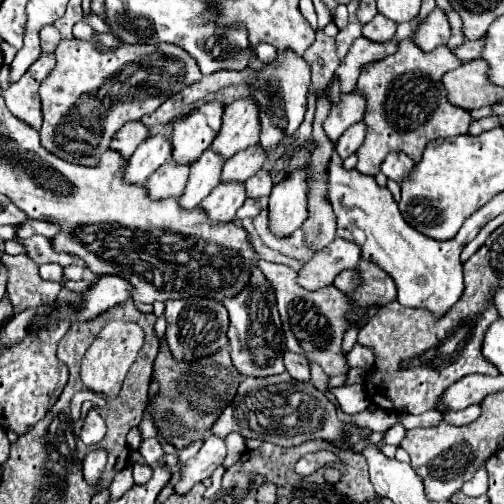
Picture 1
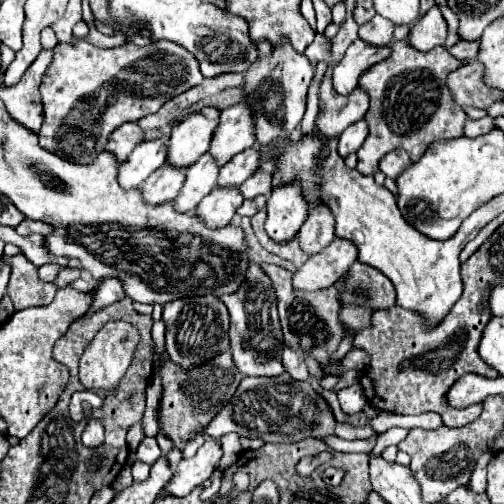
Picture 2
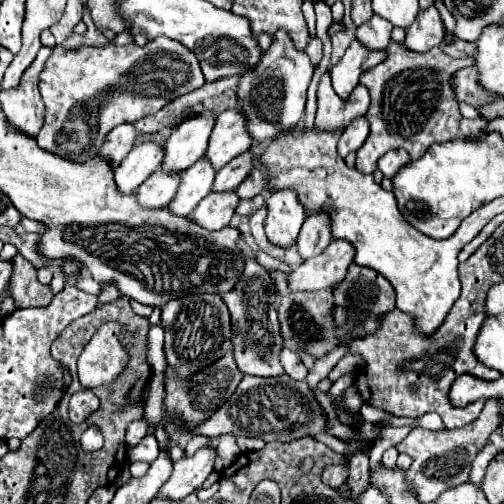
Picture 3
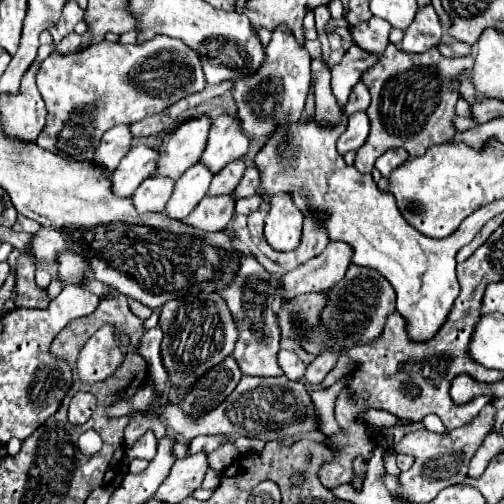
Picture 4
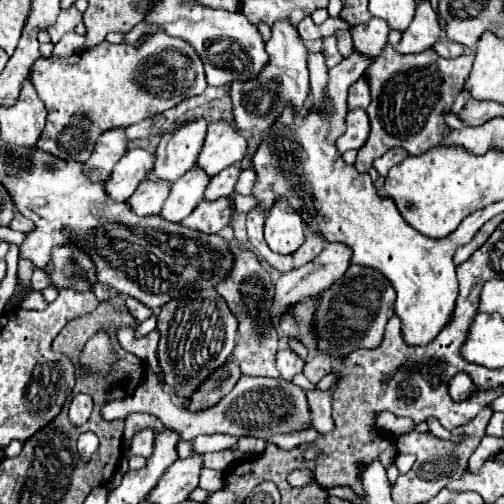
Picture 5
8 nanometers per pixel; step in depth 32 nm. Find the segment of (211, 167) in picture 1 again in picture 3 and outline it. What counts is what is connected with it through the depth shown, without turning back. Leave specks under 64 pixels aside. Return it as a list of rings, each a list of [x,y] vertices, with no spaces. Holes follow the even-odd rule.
[[[204,158],[198,160],[194,166],[182,172],[180,186],[170,200],[168,210],[176,216],[188,216],[196,208],[196,204],[212,190],[214,176],[216,172],[212,172],[210,164],[204,164]]]

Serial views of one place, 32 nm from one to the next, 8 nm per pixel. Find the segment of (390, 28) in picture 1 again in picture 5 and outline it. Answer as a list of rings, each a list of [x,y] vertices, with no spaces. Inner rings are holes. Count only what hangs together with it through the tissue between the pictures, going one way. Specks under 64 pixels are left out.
[[[372,18],[368,24],[350,28],[356,52],[360,52],[366,58],[376,58],[386,46],[388,30],[390,28],[384,24],[384,20],[376,20],[376,18]]]

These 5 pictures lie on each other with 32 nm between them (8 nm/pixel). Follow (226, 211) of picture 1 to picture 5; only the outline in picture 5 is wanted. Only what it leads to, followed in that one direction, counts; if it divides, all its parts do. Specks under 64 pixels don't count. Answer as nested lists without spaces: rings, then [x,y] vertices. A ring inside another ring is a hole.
[[[228,198],[214,200],[214,202],[204,200],[180,224],[202,234],[218,234],[224,226],[230,224],[230,218],[232,218],[232,204]]]

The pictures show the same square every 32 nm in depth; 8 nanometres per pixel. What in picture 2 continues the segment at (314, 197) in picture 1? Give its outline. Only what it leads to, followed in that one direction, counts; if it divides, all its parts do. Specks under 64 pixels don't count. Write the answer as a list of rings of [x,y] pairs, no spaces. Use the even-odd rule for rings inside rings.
[[[312,204],[308,220],[302,224],[298,240],[300,250],[308,256],[322,252],[334,238],[332,212],[324,204]]]

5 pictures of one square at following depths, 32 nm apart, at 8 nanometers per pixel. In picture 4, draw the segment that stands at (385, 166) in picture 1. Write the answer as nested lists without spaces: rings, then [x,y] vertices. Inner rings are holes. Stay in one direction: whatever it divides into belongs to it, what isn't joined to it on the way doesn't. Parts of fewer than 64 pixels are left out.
[[[394,148],[394,150],[384,152],[384,154],[376,160],[376,164],[374,164],[374,166],[376,166],[376,170],[380,170],[380,174],[382,174],[382,176],[390,176],[392,168],[400,166],[406,158],[408,158],[408,152],[406,152],[404,148]]]

